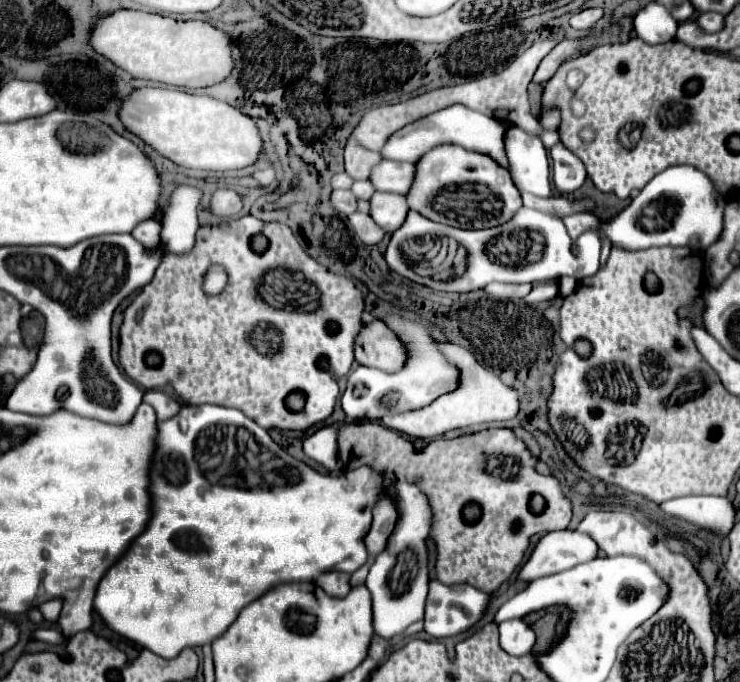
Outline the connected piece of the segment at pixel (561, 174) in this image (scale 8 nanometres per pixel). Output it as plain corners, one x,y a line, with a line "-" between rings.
556,144
550,150
550,156
552,156
552,164
554,164
552,180
554,180
558,194
574,192
578,186
584,184
584,180
586,180
584,164
568,148
564,148
562,144

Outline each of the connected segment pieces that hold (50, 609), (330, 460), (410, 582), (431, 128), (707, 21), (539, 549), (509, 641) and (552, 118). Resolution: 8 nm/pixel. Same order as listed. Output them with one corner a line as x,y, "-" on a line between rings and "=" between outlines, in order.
58,598
48,600
48,602
44,602
44,604
40,606
40,610
42,610
46,622
56,622
62,610
62,600
58,600
=
340,424
324,426
304,440
304,454
308,458
312,458
314,462
318,462
328,472
332,472
334,468
340,466
338,446
336,446
336,426
340,426
=
404,486
404,506
406,508
400,508
396,530
390,534
386,550
376,556
376,562
370,566
370,574
366,580
366,588
370,590
374,600
374,622
372,622
374,634
384,640
392,640
394,636
400,636
412,622
424,616
424,602
428,594
430,578
428,578
428,554
426,554
424,540
428,538
428,532
430,532
430,516
432,516
430,506
426,496
416,486
=
452,104
452,106
442,108
434,114
428,114
428,118
420,118
408,126
404,126
396,134
392,134
388,138
388,142
382,146
380,154
384,160
416,162
422,154
432,150
432,146
458,144
458,146
464,146
466,150
476,150
476,152
488,154
500,166
508,168
506,154
504,154
504,132
506,132
506,126
500,124
498,120
490,120
488,116
482,116
480,112
474,112
462,104
=
702,14
696,18
696,22
702,26
702,30
706,32
720,32
724,28
724,16
722,14
=
576,530
548,532
536,544
532,556
518,572
518,580
532,582
540,576
550,576
576,566
578,562
588,562
596,558
598,546
588,534
=
522,618
506,620
498,624
498,630
500,630
500,646
510,656
526,656
532,652
536,634
=
548,110
548,112
544,112
544,114
540,116
540,124
542,124
544,128
556,130
558,122
560,122
560,116
558,116
558,112
556,112
556,110

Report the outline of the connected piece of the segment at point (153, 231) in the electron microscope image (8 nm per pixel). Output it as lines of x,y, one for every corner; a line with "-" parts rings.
154,218
142,220
134,230
132,236
140,242
144,242
144,246
148,248
156,248
160,244
160,222

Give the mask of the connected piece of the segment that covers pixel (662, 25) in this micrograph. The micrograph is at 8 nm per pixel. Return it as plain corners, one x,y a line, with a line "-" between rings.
648,4
634,18
634,32
648,44
664,44
674,40
678,22
670,16
670,12
662,4

